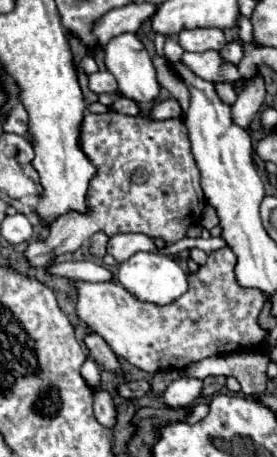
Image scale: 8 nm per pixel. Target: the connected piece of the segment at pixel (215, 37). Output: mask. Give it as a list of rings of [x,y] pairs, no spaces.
[[[193,28],[179,34],[179,44],[187,52],[207,52],[221,50],[227,40],[219,28]]]

